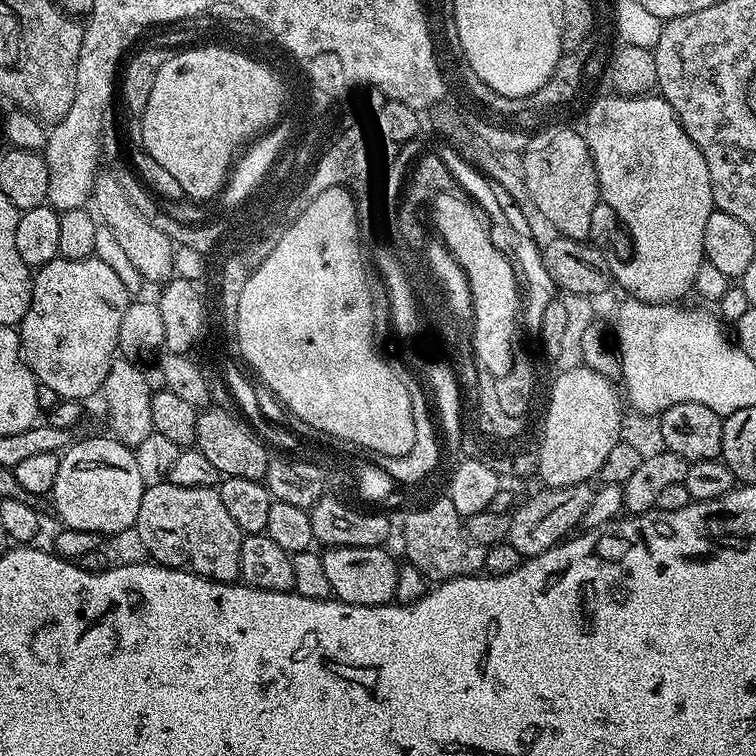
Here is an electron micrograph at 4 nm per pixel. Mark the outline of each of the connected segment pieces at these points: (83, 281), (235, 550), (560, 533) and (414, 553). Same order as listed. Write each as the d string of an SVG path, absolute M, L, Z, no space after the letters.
M96 255L85 258L85 260L66 260L57 258L48 264L44 264L35 273L32 282L32 301L26 310L26 314L21 318L18 325L20 334L20 351L24 353L24 360L28 363L28 369L43 387L54 390L56 397L62 400L87 401L87 396L92 396L101 391L106 376L110 372L113 360L118 356L118 326L122 326L122 314L126 314L130 303L130 295L126 287L122 286L121 279L114 274L114 270Z
M170 483L149 484L142 494L142 506L138 506L138 518L136 519L135 530L142 538L142 545L145 546L147 555L151 557L155 563L162 565L163 568L182 568L191 569L197 572L199 576L205 576L207 580L217 580L223 584L231 584L240 580L240 551L242 550L242 542L245 533L240 531L240 527L234 522L234 518L230 518L230 513L226 511L226 506L222 506L222 498L216 488L199 488L198 486L174 486Z
M591 483L575 484L573 488L545 487L543 491L534 493L521 508L519 505L511 513L512 521L506 542L514 546L514 550L518 550L521 558L542 554L556 547L561 540L571 537L581 527L586 510L592 505L594 495Z
M440 498L425 508L416 508L404 520L404 552L407 563L413 564L421 574L432 582L458 579L460 576L474 576L484 572L485 545L474 542L468 536L465 521L454 510L454 502Z

